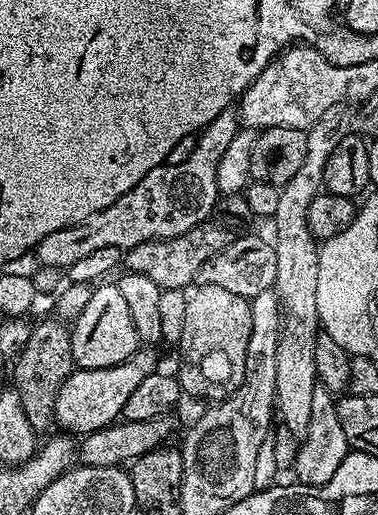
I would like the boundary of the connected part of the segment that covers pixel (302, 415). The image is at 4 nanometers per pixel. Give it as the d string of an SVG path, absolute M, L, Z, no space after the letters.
M335 113L324 116L307 131L305 157L297 175L284 187L279 188L277 213L273 217L275 235L273 246L277 253L277 277L274 292L279 297L283 326L279 329L277 341L277 377L275 378L274 408L283 418L287 431L301 437L309 429L309 413L313 409L313 389L317 386L315 374L315 337L320 334L321 324L317 313L317 261L320 244L311 234L307 224L309 205L316 195L324 190L323 170L329 153L333 153L339 127Z

